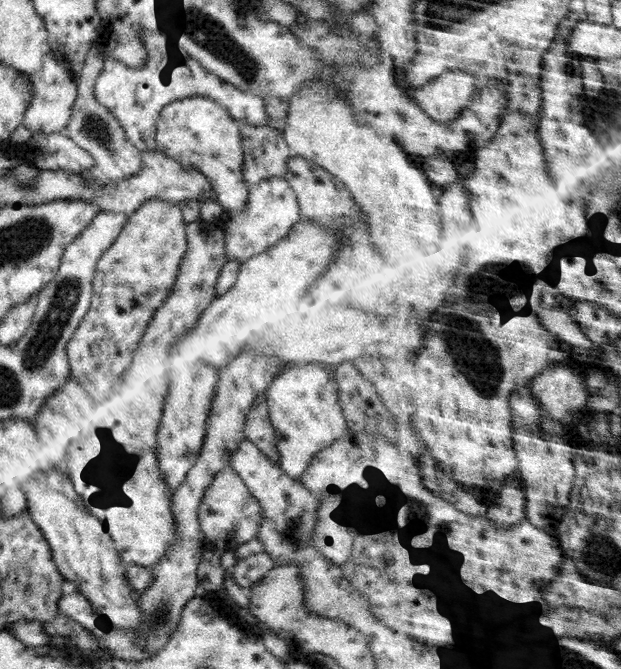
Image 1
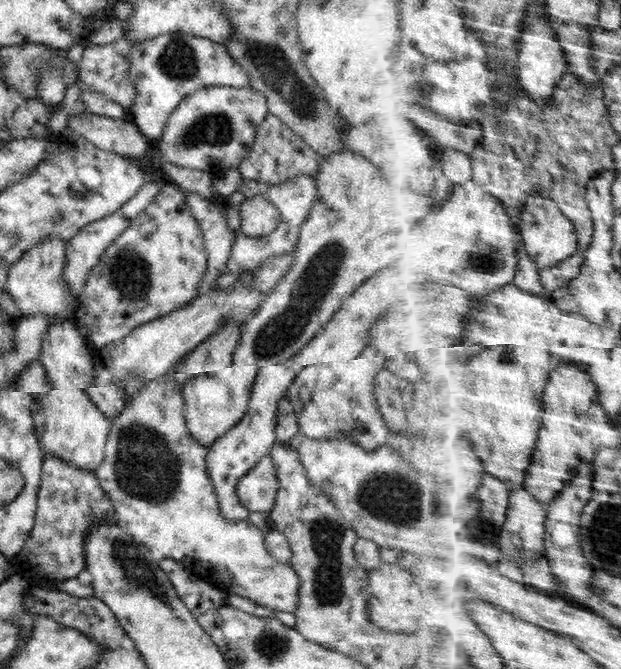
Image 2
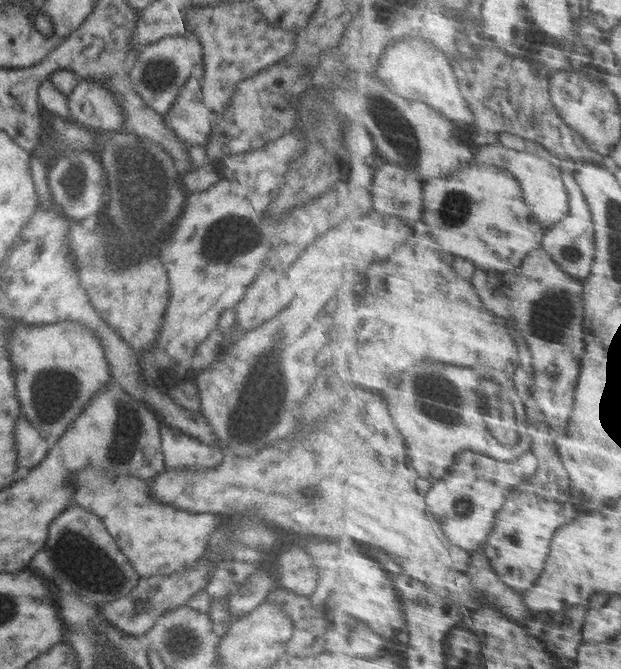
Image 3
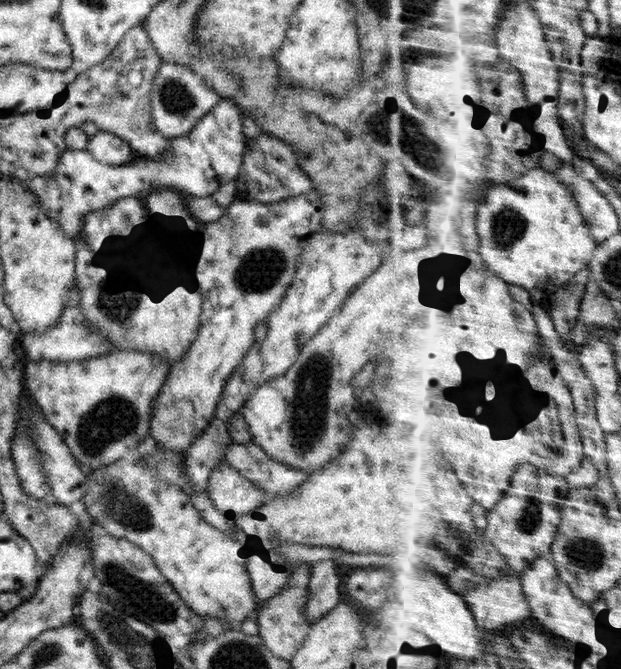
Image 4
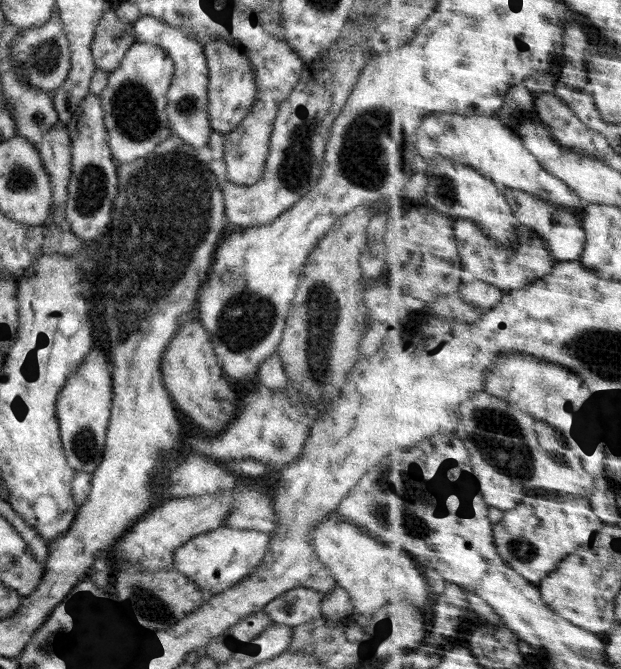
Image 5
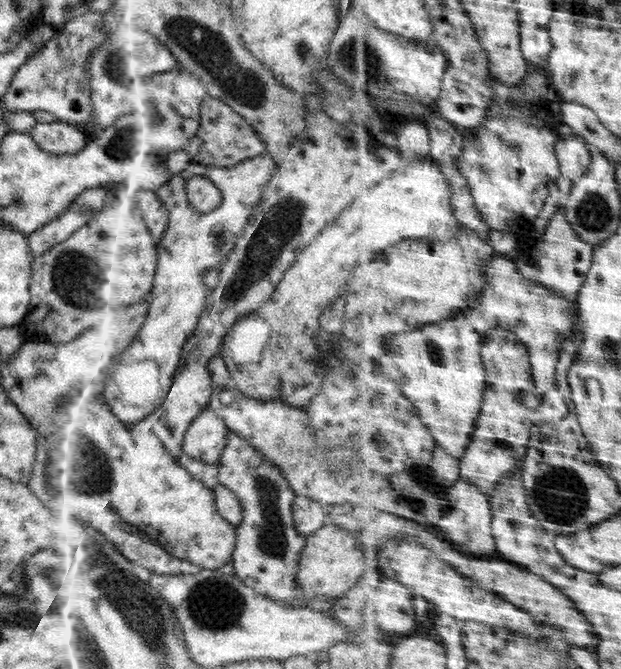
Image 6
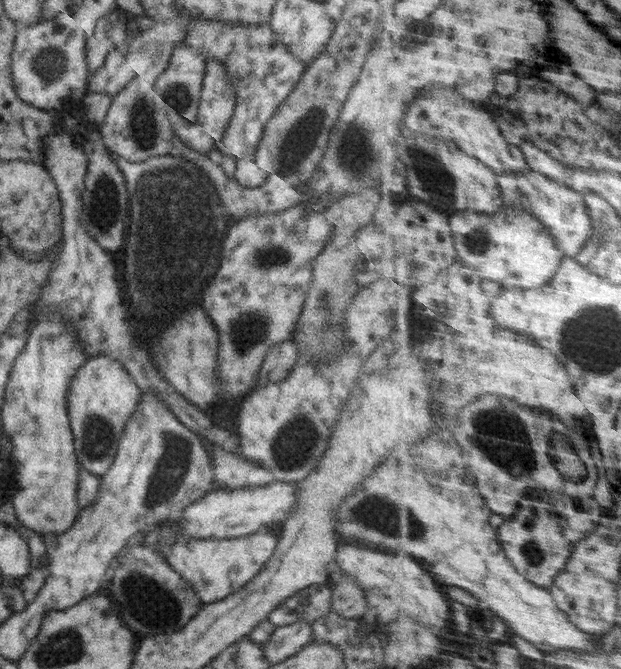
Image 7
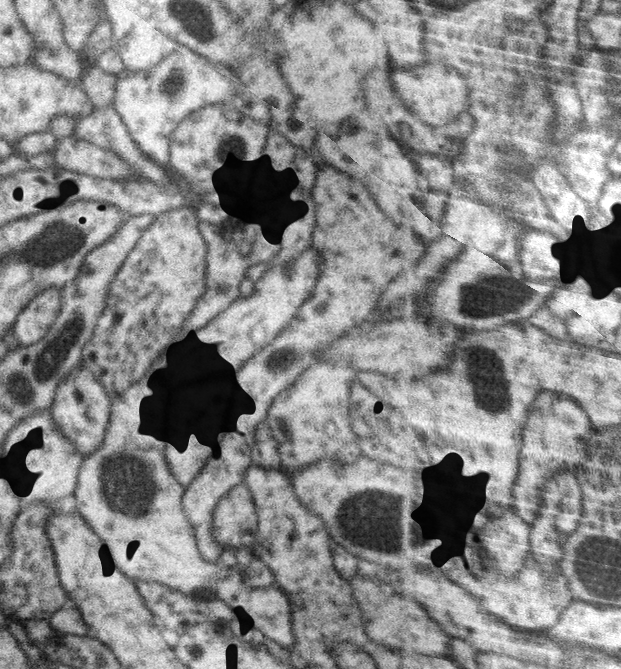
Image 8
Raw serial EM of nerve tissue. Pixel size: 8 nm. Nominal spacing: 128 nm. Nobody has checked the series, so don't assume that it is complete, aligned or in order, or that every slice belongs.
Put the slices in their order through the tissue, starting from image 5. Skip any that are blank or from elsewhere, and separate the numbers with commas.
5, 7, 3, 4, 6, 2, 8, 1

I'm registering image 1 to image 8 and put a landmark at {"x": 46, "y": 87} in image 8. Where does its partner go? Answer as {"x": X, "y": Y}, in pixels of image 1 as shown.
{"x": 27, "y": 82}

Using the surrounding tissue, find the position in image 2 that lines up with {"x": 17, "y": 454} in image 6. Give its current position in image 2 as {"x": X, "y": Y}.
{"x": 91, "y": 445}

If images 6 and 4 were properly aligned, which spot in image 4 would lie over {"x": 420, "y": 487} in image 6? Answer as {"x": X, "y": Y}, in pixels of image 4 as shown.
{"x": 448, "y": 542}

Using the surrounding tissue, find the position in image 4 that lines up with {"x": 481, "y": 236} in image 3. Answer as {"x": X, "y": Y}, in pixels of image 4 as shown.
{"x": 524, "y": 258}

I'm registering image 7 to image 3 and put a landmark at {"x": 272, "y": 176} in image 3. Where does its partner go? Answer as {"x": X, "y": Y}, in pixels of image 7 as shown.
{"x": 320, "y": 223}

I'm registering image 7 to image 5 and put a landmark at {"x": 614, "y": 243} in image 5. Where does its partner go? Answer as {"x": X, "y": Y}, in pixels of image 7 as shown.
{"x": 606, "y": 238}

